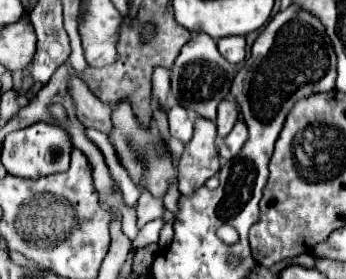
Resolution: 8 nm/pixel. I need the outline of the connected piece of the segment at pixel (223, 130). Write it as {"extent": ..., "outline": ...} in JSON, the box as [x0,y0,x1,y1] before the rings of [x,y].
{"extent":[216,99,238,143],"outline":[[[224,99],[218,105],[218,117],[216,117],[216,127],[218,127],[218,143],[232,131],[234,123],[238,121],[238,105],[230,99]]]}

